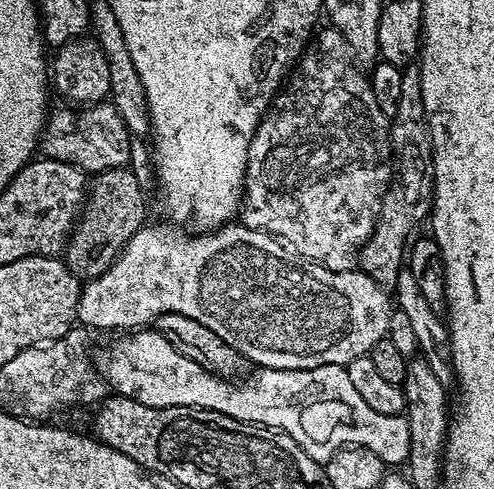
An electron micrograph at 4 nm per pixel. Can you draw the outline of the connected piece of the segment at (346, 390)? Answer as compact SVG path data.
M137 328L113 338L116 339L100 355L97 353L94 361L96 369L119 397L138 400L138 404L146 404L150 408L181 406L222 412L222 416L230 416L234 420L281 430L303 448L306 456L321 464L327 464L336 451L346 446L361 446L374 452L374 456L381 458L388 468L400 468L407 463L410 452L410 428L407 426L405 415L374 412L374 408L370 408L370 404L366 404L366 400L362 400L362 395L354 389L348 371L343 366L319 366L309 370L260 368L255 371L257 374L249 373L240 380L245 382L235 382L231 378L220 378L216 374L211 374L206 368L202 368L202 364L194 364L194 360L186 360L186 356L182 356L182 352L178 352L178 348L173 348L154 328Z

